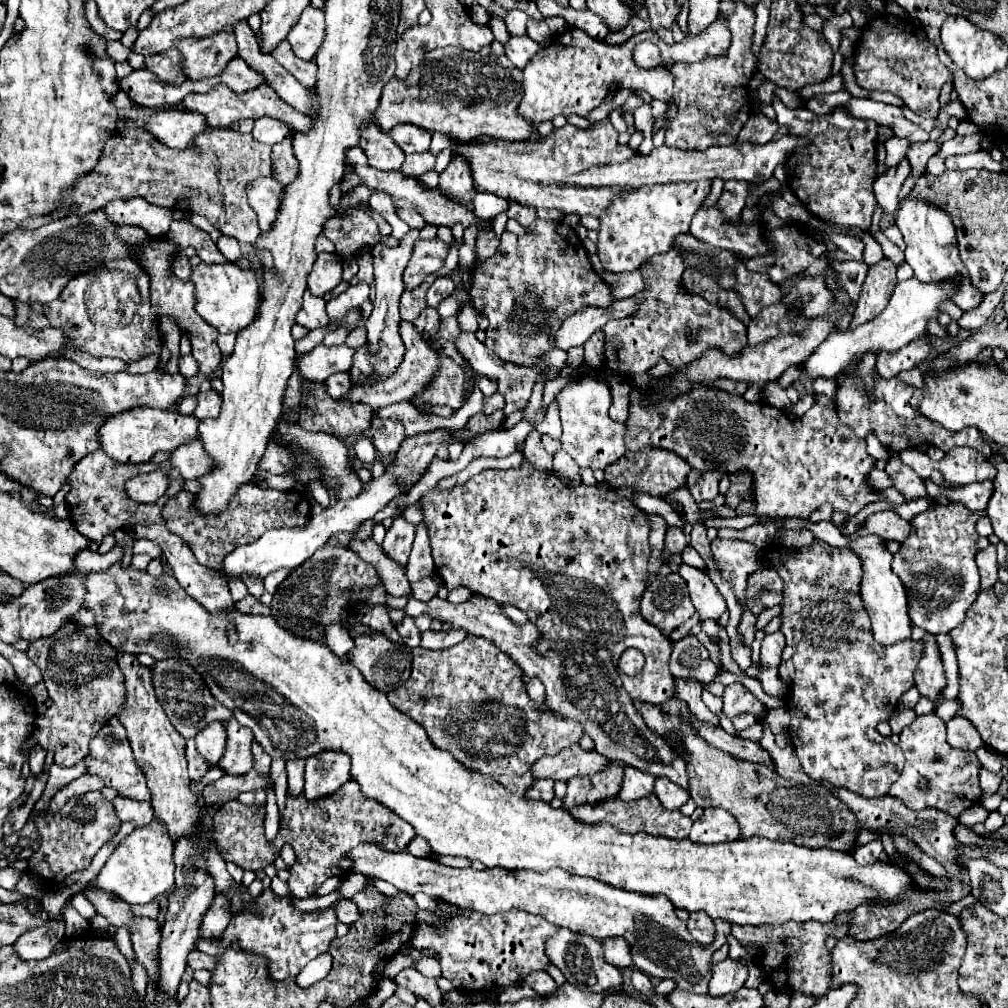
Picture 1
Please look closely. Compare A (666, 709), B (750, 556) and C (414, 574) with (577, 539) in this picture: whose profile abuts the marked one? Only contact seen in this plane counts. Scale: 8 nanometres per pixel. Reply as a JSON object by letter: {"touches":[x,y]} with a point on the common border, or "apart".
{"A":{"touches":[652,703]},"B":"apart","C":{"touches":[430,546]}}

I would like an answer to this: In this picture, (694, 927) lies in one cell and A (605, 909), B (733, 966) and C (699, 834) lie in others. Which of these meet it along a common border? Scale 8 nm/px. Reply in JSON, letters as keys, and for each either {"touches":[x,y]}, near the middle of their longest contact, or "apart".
{"A":{"touches":[693,937]},"B":"apart","C":"apart"}

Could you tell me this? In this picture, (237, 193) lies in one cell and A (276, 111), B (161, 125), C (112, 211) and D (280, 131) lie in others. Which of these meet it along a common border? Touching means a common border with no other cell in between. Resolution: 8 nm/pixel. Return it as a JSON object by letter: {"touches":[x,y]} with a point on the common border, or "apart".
{"A":{"touches":[220,127]},"B":{"touches":[167,145]},"C":{"touches":[139,197]},"D":{"touches":[260,141]}}

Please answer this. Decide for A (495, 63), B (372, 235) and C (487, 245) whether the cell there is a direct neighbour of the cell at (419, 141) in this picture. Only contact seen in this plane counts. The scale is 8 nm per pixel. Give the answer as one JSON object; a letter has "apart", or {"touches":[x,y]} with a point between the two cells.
{"A":{"touches":[412,125]},"B":"apart","C":"apart"}

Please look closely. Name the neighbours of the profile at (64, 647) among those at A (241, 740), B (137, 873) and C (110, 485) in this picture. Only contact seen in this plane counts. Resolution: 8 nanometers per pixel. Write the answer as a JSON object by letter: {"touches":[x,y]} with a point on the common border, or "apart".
{"A":"apart","B":"apart","C":"apart"}

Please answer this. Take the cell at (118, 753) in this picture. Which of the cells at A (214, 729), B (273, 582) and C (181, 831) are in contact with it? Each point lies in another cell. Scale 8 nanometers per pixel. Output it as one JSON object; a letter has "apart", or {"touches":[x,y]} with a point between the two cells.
{"A":"apart","B":"apart","C":{"touches":[135,759]}}

